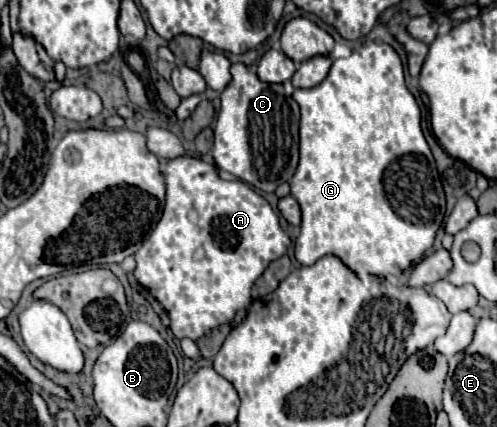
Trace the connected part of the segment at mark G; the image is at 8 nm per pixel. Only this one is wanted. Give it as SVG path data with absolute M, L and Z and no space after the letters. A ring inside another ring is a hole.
M366 40L360 48L356 48L348 58L338 58L332 62L332 68L328 72L328 76L324 78L324 82L320 82L314 88L308 90L294 90L292 98L298 102L300 106L300 162L298 168L290 180L292 186L292 196L298 200L300 208L302 208L302 222L300 222L300 234L294 242L294 256L302 266L310 266L314 264L318 258L326 256L326 254L334 254L338 256L358 278L364 276L400 276L404 270L408 270L416 260L420 260L424 256L426 250L432 248L434 238L438 228L444 222L444 212L446 212L446 198L444 198L444 190L442 190L442 182L440 182L440 174L436 170L432 152L428 148L428 142L422 134L420 128L420 108L414 100L414 96L408 92L406 84L404 84L404 68L402 68L402 60L400 56L394 52L392 46L384 44L384 42L372 42Z

